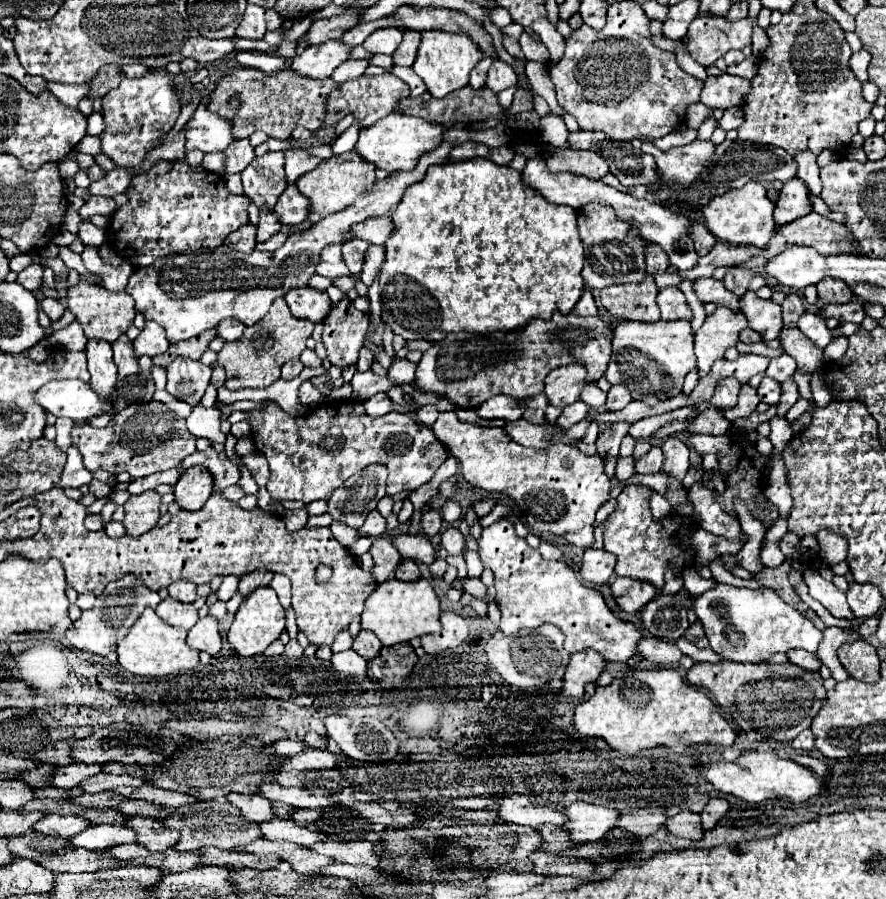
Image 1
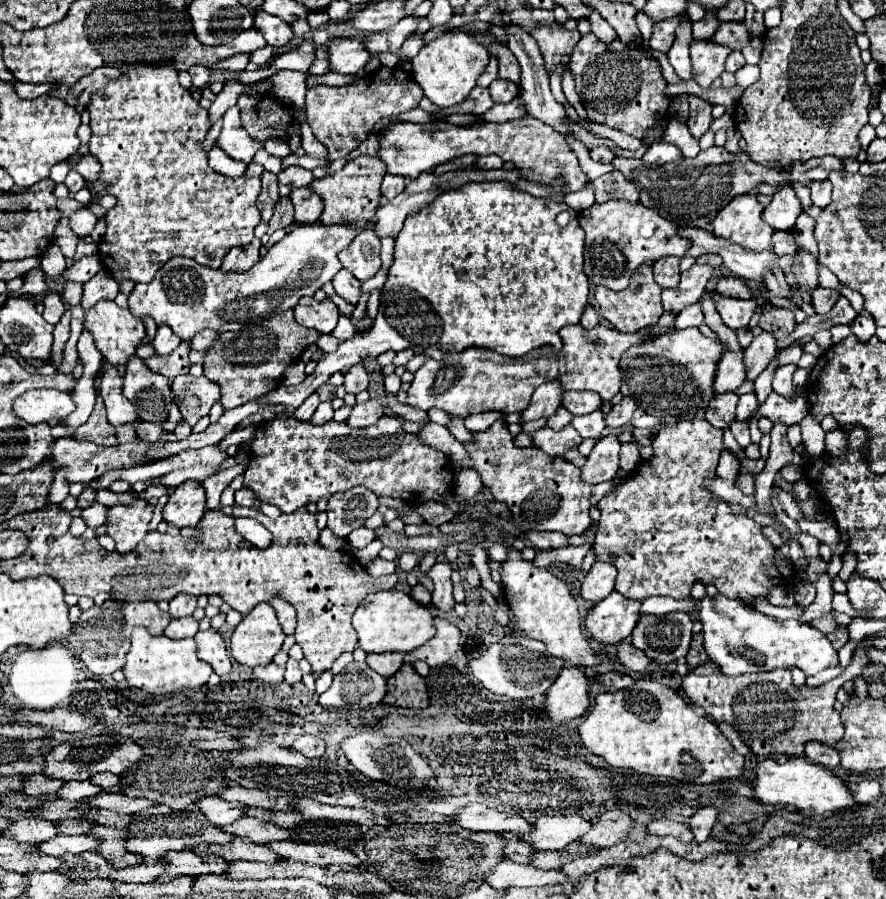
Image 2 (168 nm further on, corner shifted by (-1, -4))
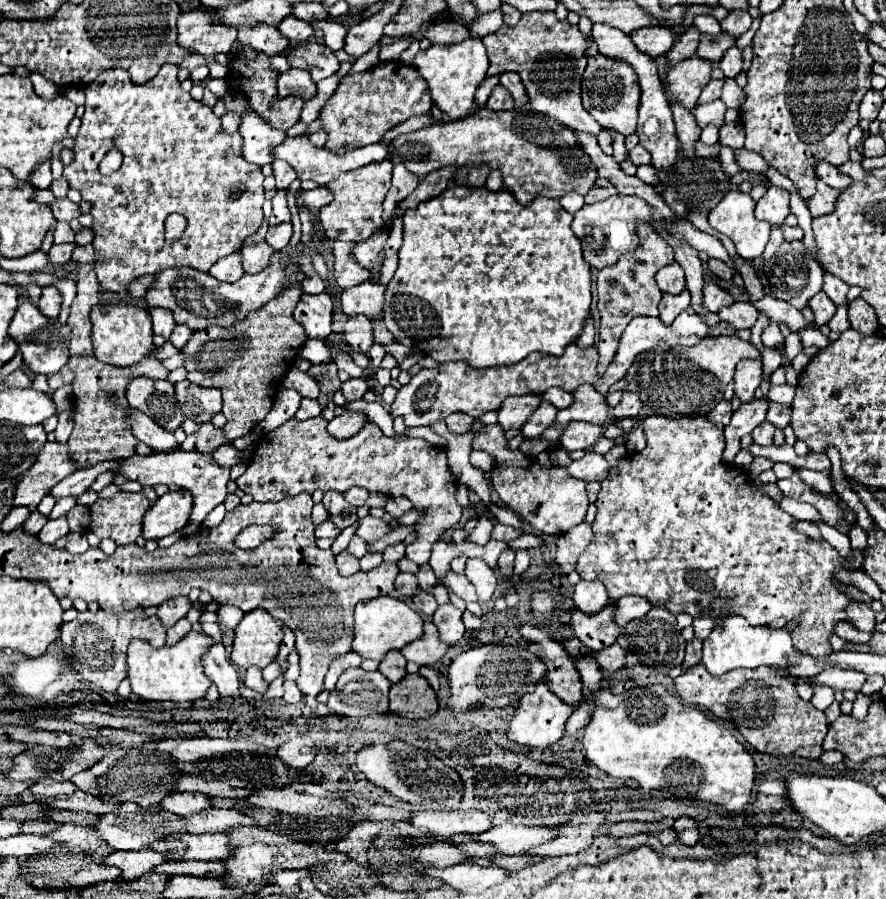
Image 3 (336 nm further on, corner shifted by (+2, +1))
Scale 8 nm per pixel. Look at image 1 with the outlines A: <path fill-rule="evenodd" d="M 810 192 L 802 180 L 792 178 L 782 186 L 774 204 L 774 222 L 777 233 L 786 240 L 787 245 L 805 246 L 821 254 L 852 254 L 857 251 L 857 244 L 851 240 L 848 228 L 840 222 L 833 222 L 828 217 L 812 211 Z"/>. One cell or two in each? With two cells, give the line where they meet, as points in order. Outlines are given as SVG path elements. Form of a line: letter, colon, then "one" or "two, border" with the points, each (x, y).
A: two, border (812, 211), (786, 222), (778, 228)

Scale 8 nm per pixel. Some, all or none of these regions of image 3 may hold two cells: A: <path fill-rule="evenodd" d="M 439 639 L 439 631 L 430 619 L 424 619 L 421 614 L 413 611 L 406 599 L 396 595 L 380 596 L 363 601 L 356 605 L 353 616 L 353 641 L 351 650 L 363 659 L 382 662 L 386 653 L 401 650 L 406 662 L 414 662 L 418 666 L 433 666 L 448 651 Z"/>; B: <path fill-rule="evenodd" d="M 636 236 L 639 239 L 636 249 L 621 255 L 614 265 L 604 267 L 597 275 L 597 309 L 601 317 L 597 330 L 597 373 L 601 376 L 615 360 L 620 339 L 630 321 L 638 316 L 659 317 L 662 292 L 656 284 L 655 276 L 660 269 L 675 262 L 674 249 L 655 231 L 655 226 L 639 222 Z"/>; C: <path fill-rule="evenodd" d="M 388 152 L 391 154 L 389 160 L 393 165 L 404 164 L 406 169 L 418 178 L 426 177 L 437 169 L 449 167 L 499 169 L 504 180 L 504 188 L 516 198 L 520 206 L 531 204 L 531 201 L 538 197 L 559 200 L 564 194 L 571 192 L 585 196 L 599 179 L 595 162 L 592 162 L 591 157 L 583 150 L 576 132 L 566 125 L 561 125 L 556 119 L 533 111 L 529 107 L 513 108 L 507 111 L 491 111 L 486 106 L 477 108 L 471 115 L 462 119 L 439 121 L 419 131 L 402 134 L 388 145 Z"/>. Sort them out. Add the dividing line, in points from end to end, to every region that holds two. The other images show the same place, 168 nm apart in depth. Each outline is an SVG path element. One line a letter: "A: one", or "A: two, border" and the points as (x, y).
A: two, border (425, 619), (422, 625), (422, 634), (400, 649)
B: one
C: one

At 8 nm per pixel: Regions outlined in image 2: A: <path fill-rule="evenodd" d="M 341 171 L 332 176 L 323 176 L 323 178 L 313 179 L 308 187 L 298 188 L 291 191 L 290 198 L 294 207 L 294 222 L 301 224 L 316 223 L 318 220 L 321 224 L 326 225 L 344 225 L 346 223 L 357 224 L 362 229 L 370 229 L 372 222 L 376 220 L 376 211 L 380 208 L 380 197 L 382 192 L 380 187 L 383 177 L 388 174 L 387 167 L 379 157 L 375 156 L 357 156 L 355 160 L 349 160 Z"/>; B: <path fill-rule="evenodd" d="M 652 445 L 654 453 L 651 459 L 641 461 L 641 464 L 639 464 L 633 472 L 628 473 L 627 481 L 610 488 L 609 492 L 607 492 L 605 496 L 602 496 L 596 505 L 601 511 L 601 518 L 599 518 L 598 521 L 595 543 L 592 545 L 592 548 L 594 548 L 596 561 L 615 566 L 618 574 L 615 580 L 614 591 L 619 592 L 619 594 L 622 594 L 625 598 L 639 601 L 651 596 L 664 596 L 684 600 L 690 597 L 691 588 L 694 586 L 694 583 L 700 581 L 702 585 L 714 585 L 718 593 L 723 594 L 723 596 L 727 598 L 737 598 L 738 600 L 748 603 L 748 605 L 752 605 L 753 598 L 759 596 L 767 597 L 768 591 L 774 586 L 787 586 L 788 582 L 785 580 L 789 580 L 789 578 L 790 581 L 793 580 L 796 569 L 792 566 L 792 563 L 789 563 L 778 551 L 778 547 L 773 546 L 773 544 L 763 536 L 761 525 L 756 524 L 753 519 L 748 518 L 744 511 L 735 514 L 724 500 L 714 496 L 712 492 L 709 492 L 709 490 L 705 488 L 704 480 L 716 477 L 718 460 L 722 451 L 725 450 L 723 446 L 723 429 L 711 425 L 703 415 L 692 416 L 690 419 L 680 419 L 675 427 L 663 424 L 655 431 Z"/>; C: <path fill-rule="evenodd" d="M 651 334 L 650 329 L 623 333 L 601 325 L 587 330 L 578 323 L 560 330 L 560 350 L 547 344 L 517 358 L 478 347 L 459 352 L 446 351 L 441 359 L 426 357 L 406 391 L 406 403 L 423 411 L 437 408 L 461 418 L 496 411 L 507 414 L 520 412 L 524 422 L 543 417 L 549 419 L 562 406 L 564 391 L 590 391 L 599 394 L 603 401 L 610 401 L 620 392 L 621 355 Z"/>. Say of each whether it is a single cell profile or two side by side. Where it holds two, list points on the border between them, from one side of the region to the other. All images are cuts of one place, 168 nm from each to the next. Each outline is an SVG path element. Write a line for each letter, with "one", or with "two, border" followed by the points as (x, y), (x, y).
A: two, border (308, 187), (321, 198), (323, 206), (319, 219)
B: one
C: two, border (563, 391), (558, 380), (551, 379), (543, 382), (534, 391), (530, 401), (520, 413)

